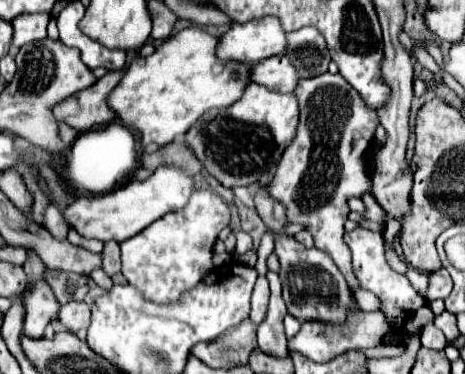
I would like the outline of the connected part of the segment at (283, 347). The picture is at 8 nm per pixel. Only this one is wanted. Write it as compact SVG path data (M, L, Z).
M268 271L266 274L270 287L269 306L263 322L257 330L259 348L275 358L287 356L287 338L283 328L283 318L287 314L282 297L282 284L278 273Z

